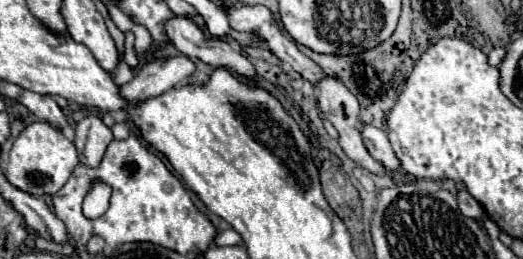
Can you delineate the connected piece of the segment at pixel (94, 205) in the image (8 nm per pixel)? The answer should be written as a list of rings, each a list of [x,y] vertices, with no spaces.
[[[101,181],[93,183],[93,189],[87,193],[87,197],[83,201],[85,217],[89,217],[89,219],[101,217],[107,211],[107,207],[109,207],[109,195],[111,195],[111,187],[109,185],[105,185]]]

